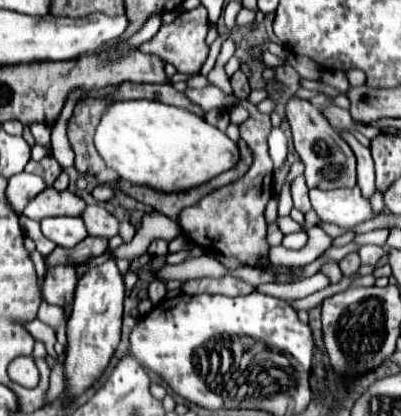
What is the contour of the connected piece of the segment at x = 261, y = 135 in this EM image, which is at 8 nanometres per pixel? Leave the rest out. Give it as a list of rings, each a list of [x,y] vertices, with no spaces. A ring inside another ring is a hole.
[[[242,102],[242,106],[248,108],[250,118],[244,124],[240,124],[240,138],[244,138],[246,144],[252,148],[254,164],[242,180],[236,180],[230,186],[214,190],[212,194],[204,196],[198,204],[186,208],[186,228],[182,228],[182,234],[186,234],[194,244],[202,246],[204,250],[236,256],[246,266],[252,266],[258,256],[268,254],[264,208],[272,192],[264,184],[264,178],[272,176],[272,158],[268,154],[268,134],[272,130],[272,124],[270,116],[260,114],[256,106],[252,106],[250,102]]]

